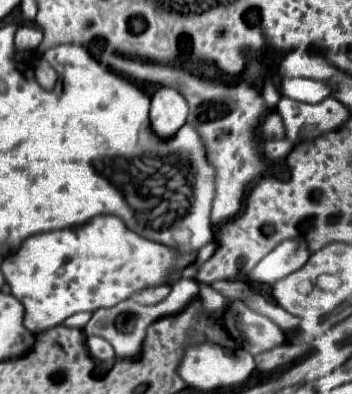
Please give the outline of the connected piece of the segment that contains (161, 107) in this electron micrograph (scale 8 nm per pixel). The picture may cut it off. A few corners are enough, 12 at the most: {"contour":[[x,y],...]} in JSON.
{"contour":[[173,87],[151,99],[151,127],[171,137],[187,119],[187,101]]}

